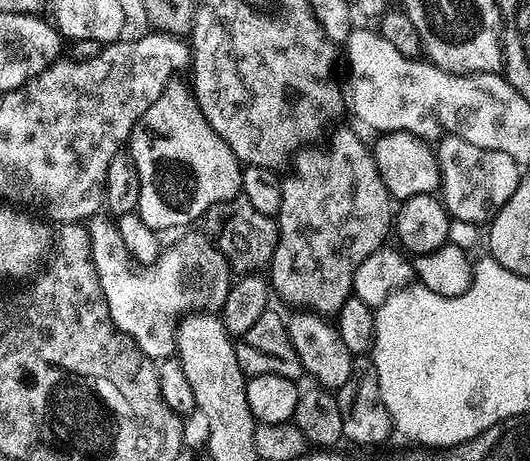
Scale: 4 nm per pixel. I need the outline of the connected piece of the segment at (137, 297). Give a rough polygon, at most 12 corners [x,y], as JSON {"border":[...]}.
{"border":[[87,218],[111,322],[147,357],[175,353],[192,309],[222,309],[233,270],[206,236],[130,269],[118,224]]}

